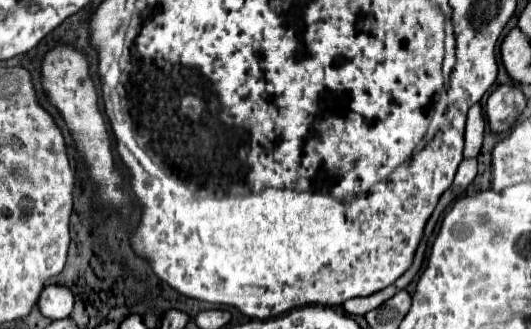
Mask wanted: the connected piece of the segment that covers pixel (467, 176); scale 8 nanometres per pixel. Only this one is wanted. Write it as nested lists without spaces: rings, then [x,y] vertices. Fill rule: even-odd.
[[[464,159],[456,171],[456,179],[452,183],[452,187],[456,189],[456,193],[464,193],[466,187],[474,181],[476,177],[476,159]]]

